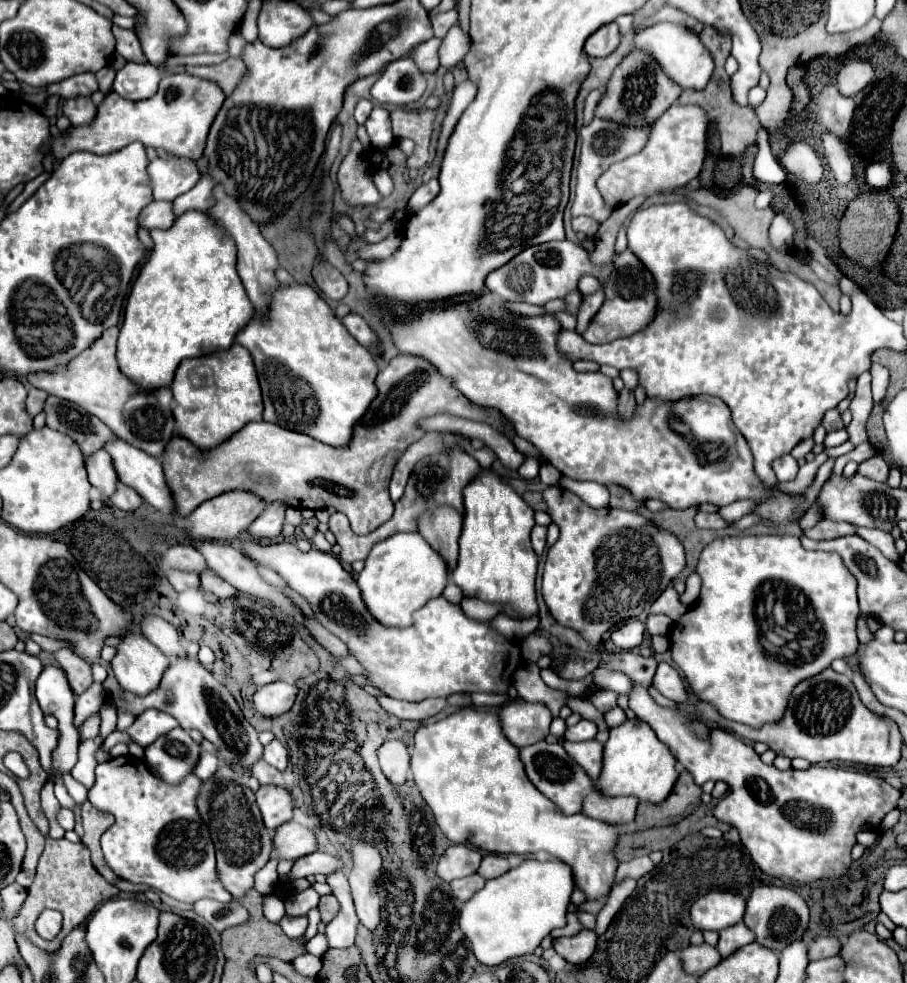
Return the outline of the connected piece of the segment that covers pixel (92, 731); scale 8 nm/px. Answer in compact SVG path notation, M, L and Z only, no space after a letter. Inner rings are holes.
M98 714L90 716L79 728L80 741L93 739L98 736L101 718Z

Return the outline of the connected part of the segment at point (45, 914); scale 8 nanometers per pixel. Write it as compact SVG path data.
M43 910L35 920L35 930L43 940L53 940L61 930L61 914L57 910Z

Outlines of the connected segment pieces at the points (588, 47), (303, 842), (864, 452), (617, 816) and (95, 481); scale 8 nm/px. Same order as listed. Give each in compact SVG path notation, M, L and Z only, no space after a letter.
M615 22L605 24L605 26L601 26L595 34L591 34L591 36L587 38L587 42L585 42L585 52L587 52L589 56L599 56L599 58L609 56L609 54L619 46L619 40L621 40L621 36L619 36L617 24L615 24Z
M285 822L277 828L273 836L273 850L271 860L297 860L305 854L309 854L311 848L317 848L313 830L297 824L297 822Z
M864 442L855 447L855 449L845 455L839 456L837 460L835 460L835 466L833 466L833 472L831 472L831 476L839 476L841 472L843 472L843 466L847 464L849 461L856 461L857 463L861 463L870 457L876 454L876 449L869 444L869 442Z
M593 790L583 798L581 814L613 826L629 826L635 818L635 808L637 798L605 798Z
M97 450L85 458L85 468L89 474L89 482L95 488L101 488L107 496L113 494L117 472L113 470L113 462L105 450Z

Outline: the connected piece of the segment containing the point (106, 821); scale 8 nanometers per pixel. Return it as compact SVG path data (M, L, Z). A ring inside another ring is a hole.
M87 800L81 808L81 820L83 820L83 830L85 830L85 846L89 848L93 866L101 875L104 875L103 877L109 883L116 884L119 878L106 865L103 854L101 854L101 846L99 846L99 838L113 824L113 816L107 812L95 810L91 806L91 802ZM104 871L106 871L106 875Z

